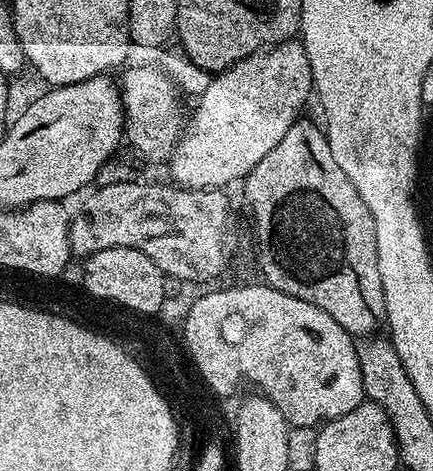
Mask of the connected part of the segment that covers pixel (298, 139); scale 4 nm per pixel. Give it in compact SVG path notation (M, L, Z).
M306 117L300 118L291 126L289 133L285 133L285 137L281 137L281 141L277 145L273 145L271 152L265 153L265 157L261 157L261 161L257 161L257 165L253 165L253 169L247 174L246 179L242 180L242 187L243 195L247 198L248 205L251 206L251 219L255 222L255 247L259 250L259 271L263 274L262 282L281 293L289 293L301 301L309 301L309 305L317 305L317 309L325 309L325 313L329 313L329 317L333 317L333 321L337 321L337 325L341 325L341 329L345 329L352 337L374 336L378 332L375 330L378 327L382 328L387 321L385 293L377 265L377 233L373 225L373 217L369 213L365 201L361 201L361 193L357 193L357 189L353 189L353 181L349 181L349 177L345 177L345 173L341 173L341 165L337 165L337 160L333 158L333 149L329 149L329 141L324 128L320 124L318 127L317 124L310 123Z

